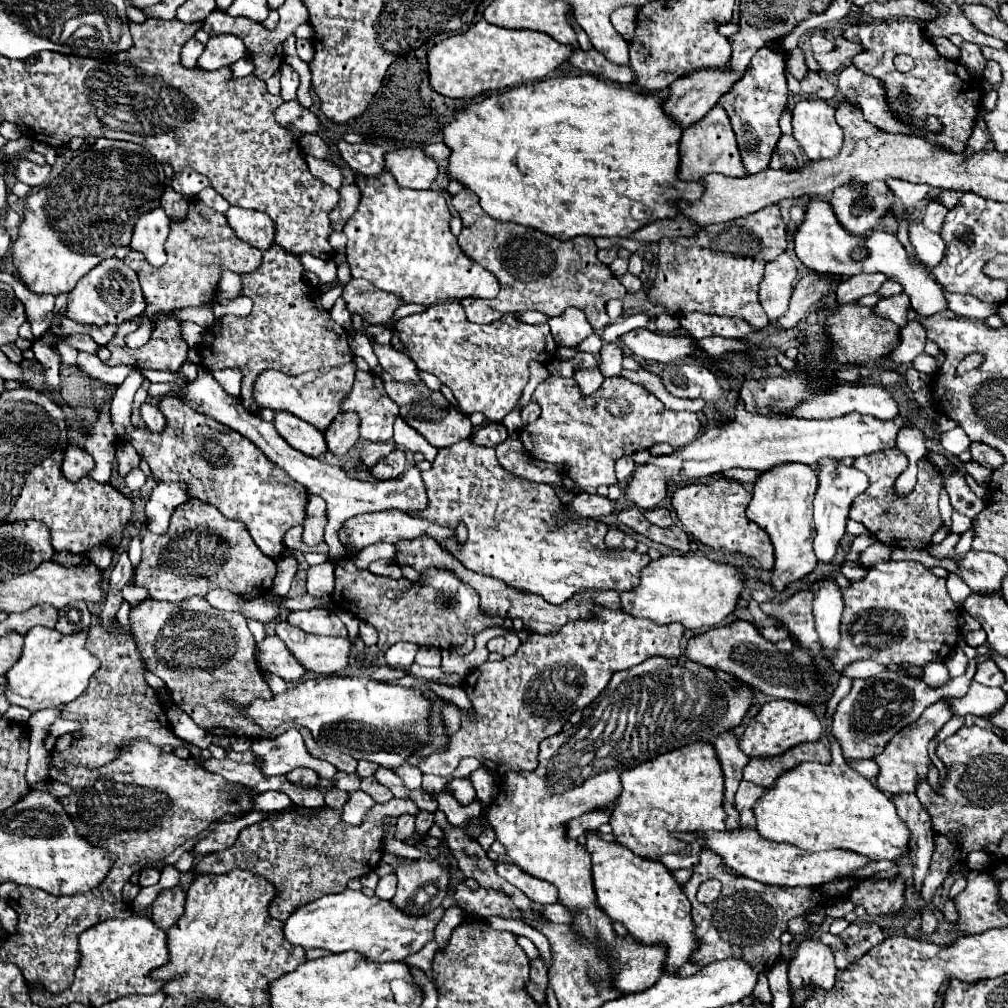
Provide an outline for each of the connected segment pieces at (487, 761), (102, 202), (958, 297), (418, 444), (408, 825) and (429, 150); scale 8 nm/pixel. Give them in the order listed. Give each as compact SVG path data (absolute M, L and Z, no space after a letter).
M598 610L596 618L568 622L554 634L530 632L514 656L502 658L500 662L484 662L480 668L472 670L464 678L462 688L472 700L474 716L470 718L466 712L462 712L462 728L456 734L448 736L448 748L438 748L432 756L420 758L418 768L422 770L422 774L436 774L436 776L450 778L450 774L458 768L462 758L474 756L488 770L496 774L504 774L508 770L514 770L514 772L534 770L538 766L540 742L548 736L562 732L570 714L586 708L608 686L614 672L628 670L648 660L650 656L680 658L682 654L680 640L684 636L684 630L686 628L678 622L660 626L644 618L630 618L630 614L624 614L624 612Z
M98 138L88 150L80 152L46 188L32 192L26 198L24 220L18 240L12 244L12 264L18 278L34 294L72 292L76 282L88 274L98 262L112 258L116 248L128 246L136 220L158 206L158 198L166 186L166 176L160 162L142 146L122 140Z
M944 292L944 294L946 294L948 310L962 310L962 314L966 318L982 318L984 320L998 312L996 304L982 302L980 298L970 296L970 294L954 294L954 292Z
M398 418L394 422L394 436L392 440L400 446L400 448L408 448L412 452L422 452L425 460L433 462L438 454L438 448L434 448L432 444L428 444L428 440L424 436L420 436L414 428L410 428L402 418Z
M402 814L396 820L396 840L412 840L414 836L414 816L412 814Z
M440 142L440 144L430 144L430 146L426 146L424 152L426 152L430 158L434 158L436 162L450 158L450 148L448 148L446 144L442 144L442 142Z

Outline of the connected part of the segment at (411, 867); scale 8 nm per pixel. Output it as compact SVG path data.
M384 852L382 862L386 862L390 868L394 868L398 876L398 892L392 898L392 902L404 910L406 914L428 914L428 910L434 910L442 904L442 900L448 894L448 882L450 882L450 860L444 856L438 856L434 860L414 860L412 864L398 862L398 856L392 852Z

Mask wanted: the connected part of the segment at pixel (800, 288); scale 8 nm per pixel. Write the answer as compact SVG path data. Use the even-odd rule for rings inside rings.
M808 274L806 278L800 278L796 282L796 286L792 288L788 310L782 318L776 320L776 326L782 330L794 328L798 324L798 320L802 320L802 314L808 312L810 306L814 306L822 296L826 296L830 292L832 292L832 288L830 288L830 280L826 276Z

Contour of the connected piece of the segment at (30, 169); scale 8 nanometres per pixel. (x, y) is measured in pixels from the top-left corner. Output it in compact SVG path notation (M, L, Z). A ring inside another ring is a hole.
M26 150L26 152L22 152L16 160L14 160L14 164L16 164L16 180L20 180L20 182L24 182L24 184L28 184L28 186L32 186L32 188L36 188L36 186L40 186L40 184L44 184L44 180L48 178L48 174L50 174L50 166L38 166L38 164L32 164L32 162L26 162L26 160L22 160L22 156L24 154L28 154L30 150Z

